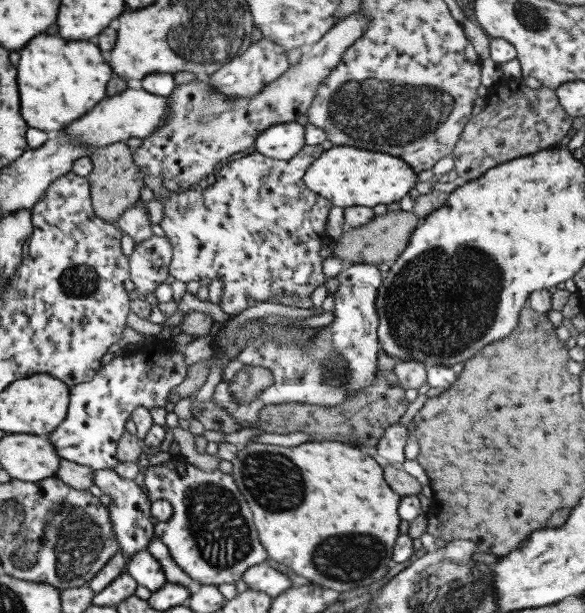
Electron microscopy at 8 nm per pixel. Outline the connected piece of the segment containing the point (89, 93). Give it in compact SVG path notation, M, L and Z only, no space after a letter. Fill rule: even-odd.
M33 36L18 52L16 86L19 114L28 127L58 134L61 128L77 120L105 98L105 84L111 68L103 60L99 48L89 42L63 42L57 36Z

